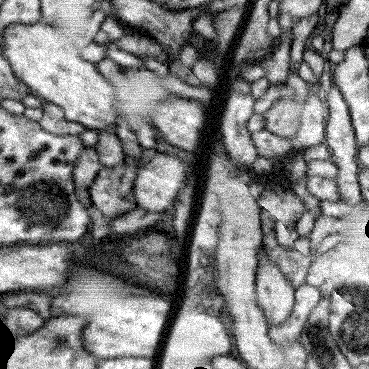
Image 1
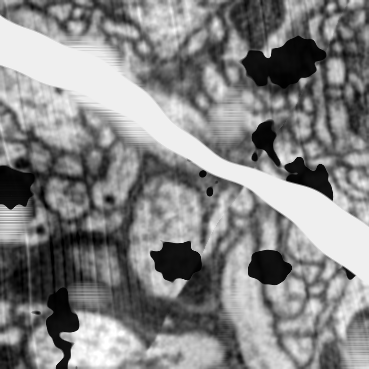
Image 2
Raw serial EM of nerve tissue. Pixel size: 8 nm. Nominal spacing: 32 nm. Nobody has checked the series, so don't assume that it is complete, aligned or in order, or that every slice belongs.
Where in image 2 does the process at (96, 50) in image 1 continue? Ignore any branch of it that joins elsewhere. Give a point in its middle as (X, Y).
(76, 28)

